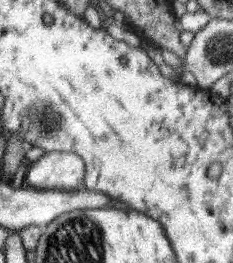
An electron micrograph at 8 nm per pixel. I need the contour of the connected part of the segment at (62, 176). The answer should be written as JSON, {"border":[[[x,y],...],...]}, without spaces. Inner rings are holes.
{"border":[[[48,151],[36,161],[31,161],[26,182],[33,189],[51,189],[58,191],[77,191],[83,189],[85,183],[85,163],[78,154],[66,151]]]}

